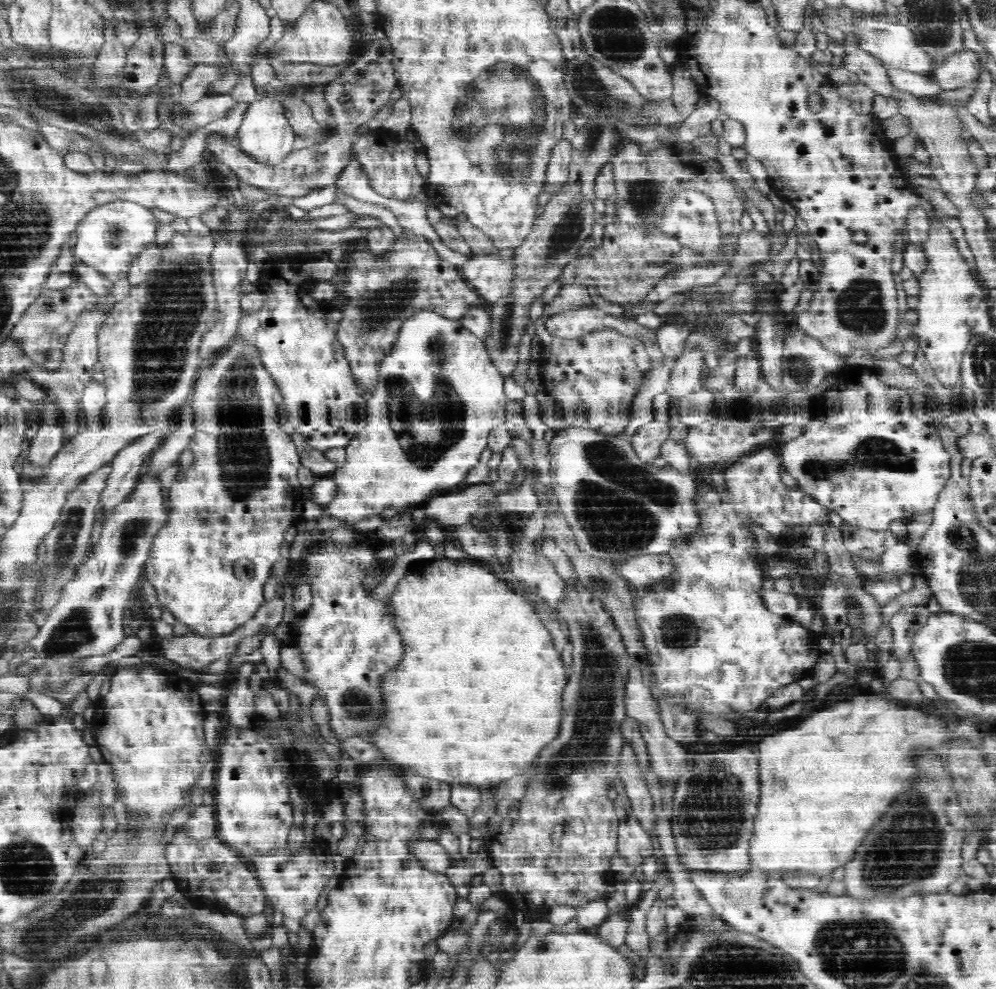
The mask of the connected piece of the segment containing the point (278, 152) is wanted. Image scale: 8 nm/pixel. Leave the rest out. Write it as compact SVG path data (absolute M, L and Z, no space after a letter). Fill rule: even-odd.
M260 98L252 104L249 104L248 109L242 114L242 120L236 129L236 141L238 148L243 154L248 155L258 164L266 164L274 167L286 160L290 153L296 150L295 136L286 116L284 109L274 98Z

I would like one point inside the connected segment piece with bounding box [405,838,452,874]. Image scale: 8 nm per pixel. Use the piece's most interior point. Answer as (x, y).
(429, 853)

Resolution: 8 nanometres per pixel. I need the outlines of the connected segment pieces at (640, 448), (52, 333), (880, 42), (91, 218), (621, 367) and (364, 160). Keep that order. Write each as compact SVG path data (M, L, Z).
M654 419L642 428L638 428L630 441L632 441L632 446L640 460L652 463L659 455L661 444L669 438L669 433L669 422Z
M74 280L72 286L63 288L62 290L46 290L36 300L32 302L32 306L24 311L24 316L16 322L16 326L12 328L10 340L28 356L32 358L44 358L44 350L46 348L62 348L66 334L70 332L74 318L78 314L78 310L90 302L94 302L98 296L84 284Z
M825 10L821 12L821 20L825 26L834 26L840 28L843 32L856 31L856 33L860 35L860 39L862 39L860 45L880 57L882 62L886 63L888 67L930 75L940 65L940 60L934 57L930 51L926 51L924 42L918 42L916 33L914 33L908 25L890 20L886 14L866 18L866 20L860 22L860 24L853 24L849 10L838 10L838 12Z
M118 200L118 204L114 202L110 206L91 208L76 230L76 244L74 244L76 258L108 272L108 276L114 280L112 272L116 274L124 272L128 268L130 256L140 252L144 242L154 240L156 218L150 212L150 209L142 208L139 204L122 200Z
M566 286L564 290L560 289L550 304L545 304L542 318L536 320L535 330L541 342L541 359L535 362L541 369L540 386L544 394L559 403L561 416L571 428L596 429L611 435L624 434L636 396L644 384L644 376L652 368L645 344L622 334L612 325L598 325L598 328L577 337L564 338L546 332L546 318L580 308L596 308L587 287Z
M376 136L358 137L355 139L354 150L358 159L369 175L369 182L378 194L402 201L409 201L425 188L425 182L416 169L415 158L418 150L415 140L384 140Z

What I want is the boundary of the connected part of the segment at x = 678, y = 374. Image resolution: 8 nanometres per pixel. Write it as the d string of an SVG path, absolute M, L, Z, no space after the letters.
M691 349L677 358L669 368L664 394L670 400L679 400L682 396L688 396L698 390L703 365L704 356L700 349Z

